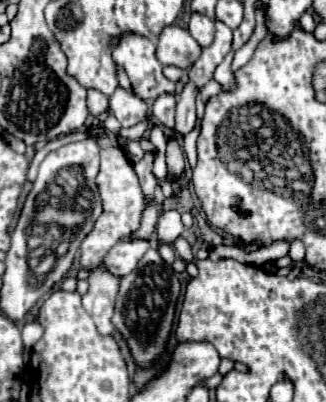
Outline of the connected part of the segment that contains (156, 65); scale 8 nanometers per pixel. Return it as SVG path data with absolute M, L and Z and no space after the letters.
M123 37L113 51L113 61L125 69L135 93L145 101L175 91L175 83L165 79L161 63L155 57L155 43L147 37Z

